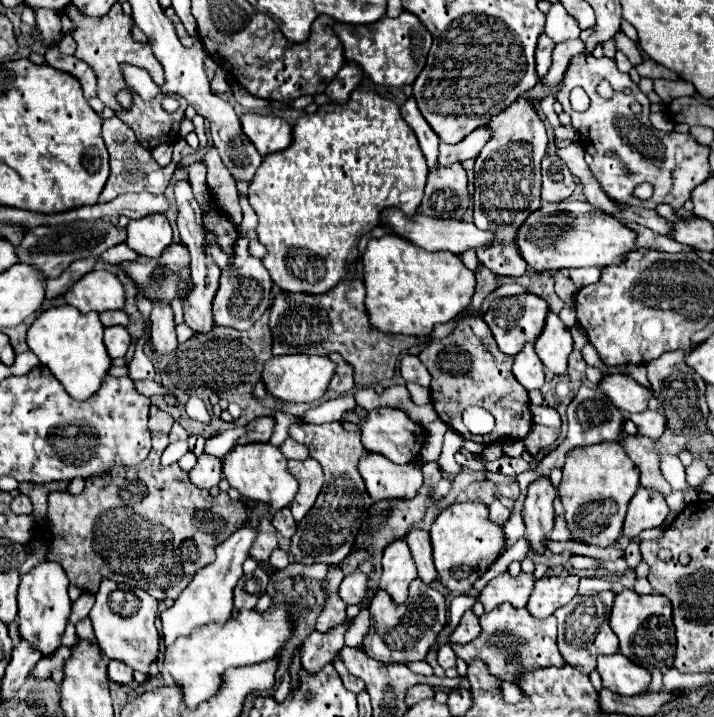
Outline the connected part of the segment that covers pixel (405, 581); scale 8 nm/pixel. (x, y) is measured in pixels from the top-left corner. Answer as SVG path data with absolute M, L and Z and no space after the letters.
M395 540L383 550L383 576L379 588L385 590L397 604L403 604L411 580L417 578L417 568L405 540Z

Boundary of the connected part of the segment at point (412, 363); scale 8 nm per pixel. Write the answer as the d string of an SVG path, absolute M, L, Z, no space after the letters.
M413 354L403 356L399 372L405 378L405 382L415 382L415 384L421 384L421 386L429 386L429 382L431 382L431 374L423 366L423 362Z

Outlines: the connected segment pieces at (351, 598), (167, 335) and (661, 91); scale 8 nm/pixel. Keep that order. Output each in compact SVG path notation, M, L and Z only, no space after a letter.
M349 574L343 578L339 586L339 596L345 600L345 604L359 604L365 596L367 588L367 574Z
M153 306L151 312L151 346L159 356L171 354L177 348L173 310L169 306Z
M655 80L655 92L661 96L661 100L665 104L669 104L671 100L675 98L681 98L681 96L693 96L695 94L695 88L693 84L685 82L685 80Z

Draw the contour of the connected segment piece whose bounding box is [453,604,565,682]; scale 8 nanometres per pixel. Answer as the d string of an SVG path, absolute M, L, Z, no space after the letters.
M501 604L493 612L481 616L481 634L469 644L453 644L457 658L471 664L473 660L485 662L489 672L507 682L519 682L523 672L533 672L537 668L565 666L565 658L557 648L557 622L553 616L545 620L533 618L525 608L513 608L511 604Z

